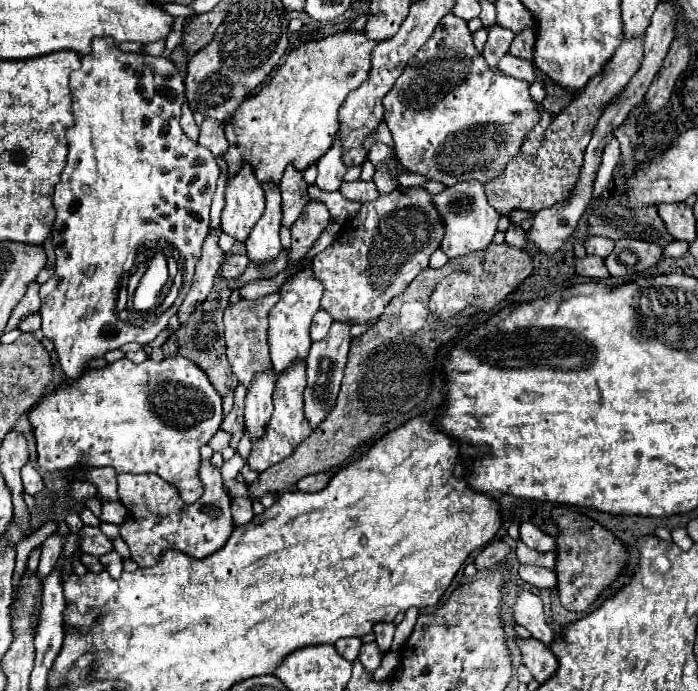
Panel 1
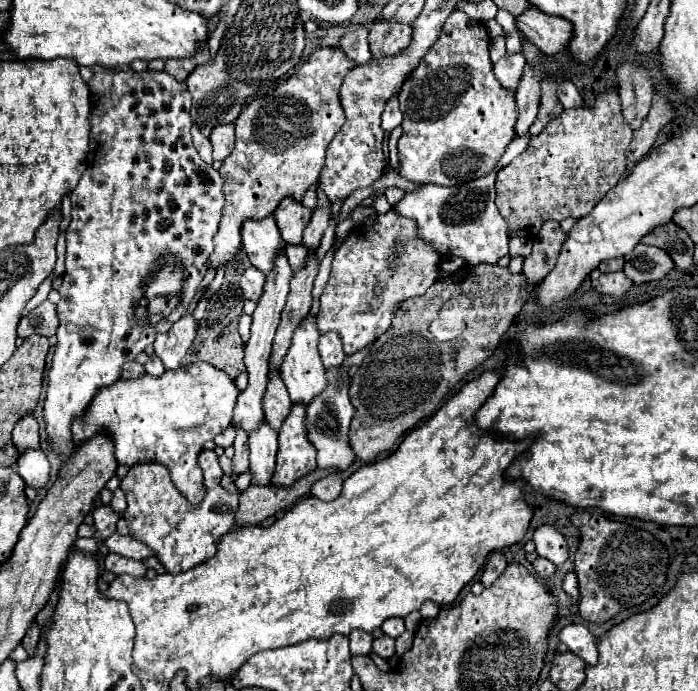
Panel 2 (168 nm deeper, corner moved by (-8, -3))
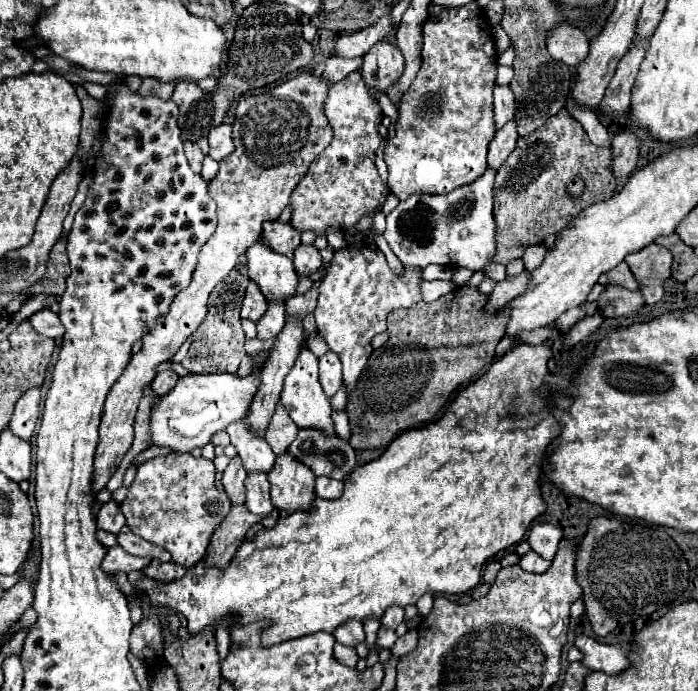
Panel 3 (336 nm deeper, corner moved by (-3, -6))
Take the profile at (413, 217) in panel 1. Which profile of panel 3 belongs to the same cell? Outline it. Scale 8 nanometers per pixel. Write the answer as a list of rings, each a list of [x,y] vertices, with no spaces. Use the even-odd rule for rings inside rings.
[[[364,247],[362,251],[342,249],[334,253],[330,269],[318,287],[320,295],[314,317],[318,323],[318,335],[328,343],[328,347],[340,357],[344,365],[344,385],[348,389],[348,399],[368,363],[368,357],[372,355],[372,337],[386,331],[386,319],[394,309],[410,309],[420,301],[420,283],[420,271],[404,269],[402,277],[392,275],[382,251]]]

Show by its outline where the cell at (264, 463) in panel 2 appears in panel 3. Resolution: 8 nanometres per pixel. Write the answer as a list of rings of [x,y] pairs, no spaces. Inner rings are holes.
[[[248,475],[246,479],[246,509],[250,513],[258,513],[266,517],[274,511],[270,501],[270,485],[266,475]]]

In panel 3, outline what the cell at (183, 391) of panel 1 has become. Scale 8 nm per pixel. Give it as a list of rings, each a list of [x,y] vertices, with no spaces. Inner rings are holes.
[[[192,373],[188,377],[182,377],[176,387],[160,399],[158,407],[152,409],[152,445],[170,447],[176,453],[190,453],[196,447],[204,447],[214,433],[226,429],[234,421],[240,421],[248,413],[258,387],[260,375],[236,377],[230,373]]]

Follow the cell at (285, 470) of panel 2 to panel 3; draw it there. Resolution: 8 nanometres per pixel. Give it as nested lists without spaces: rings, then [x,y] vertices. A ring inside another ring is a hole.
[[[280,455],[276,459],[274,471],[270,471],[270,499],[272,505],[286,513],[310,511],[314,495],[314,473],[302,463],[290,459],[290,455]]]

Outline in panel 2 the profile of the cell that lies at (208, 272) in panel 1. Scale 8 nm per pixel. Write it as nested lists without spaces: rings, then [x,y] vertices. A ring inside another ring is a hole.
[[[191,314],[183,316],[179,322],[173,324],[173,328],[167,334],[159,334],[153,342],[155,354],[163,360],[165,368],[179,368],[183,356],[187,354],[187,348],[191,346],[197,332],[197,322]]]

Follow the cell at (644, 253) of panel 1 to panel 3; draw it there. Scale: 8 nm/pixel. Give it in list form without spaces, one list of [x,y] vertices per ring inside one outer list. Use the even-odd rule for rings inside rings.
[[[652,243],[650,247],[644,247],[638,253],[630,253],[624,259],[634,271],[634,277],[638,283],[642,283],[640,293],[646,299],[646,305],[656,305],[664,295],[664,281],[670,277],[672,267],[672,255],[668,249]]]

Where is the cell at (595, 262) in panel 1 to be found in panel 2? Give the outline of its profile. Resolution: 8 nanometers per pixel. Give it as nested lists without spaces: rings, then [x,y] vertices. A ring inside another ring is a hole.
[[[611,272],[611,274],[601,274],[597,292],[601,294],[611,294],[611,296],[623,296],[633,282],[623,274],[623,272]]]

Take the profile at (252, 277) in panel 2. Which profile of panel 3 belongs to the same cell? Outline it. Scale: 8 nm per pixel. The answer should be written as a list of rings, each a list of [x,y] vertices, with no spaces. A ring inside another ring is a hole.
[[[250,281],[248,289],[246,289],[246,299],[242,303],[242,319],[250,319],[250,321],[258,321],[268,309],[266,299],[262,299],[262,291],[258,291],[258,285],[254,281]]]

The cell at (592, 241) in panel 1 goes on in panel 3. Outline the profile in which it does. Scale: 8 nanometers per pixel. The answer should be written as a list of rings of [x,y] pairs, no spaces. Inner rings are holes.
[[[624,261],[618,267],[614,267],[612,271],[608,271],[606,275],[602,275],[600,283],[602,285],[620,285],[620,287],[626,287],[626,289],[636,289],[636,279],[634,279],[630,267]]]

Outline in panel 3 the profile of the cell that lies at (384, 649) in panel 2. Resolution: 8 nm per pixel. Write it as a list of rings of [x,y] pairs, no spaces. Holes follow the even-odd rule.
[[[380,627],[378,629],[378,645],[380,647],[384,647],[384,649],[392,649],[392,645],[396,643],[396,633],[394,633],[394,629],[386,629],[386,627]]]

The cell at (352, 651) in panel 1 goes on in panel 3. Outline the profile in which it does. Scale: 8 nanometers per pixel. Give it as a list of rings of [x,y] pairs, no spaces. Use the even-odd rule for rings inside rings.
[[[346,621],[342,623],[342,627],[338,627],[338,631],[332,633],[334,639],[342,645],[350,645],[350,647],[356,647],[358,643],[364,641],[364,629],[362,629],[362,623],[360,621]]]

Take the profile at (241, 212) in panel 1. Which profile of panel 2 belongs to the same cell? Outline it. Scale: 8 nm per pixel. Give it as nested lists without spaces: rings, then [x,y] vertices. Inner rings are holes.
[[[275,214],[265,220],[245,220],[241,226],[241,240],[251,264],[267,274],[273,268],[275,252],[283,246]]]

